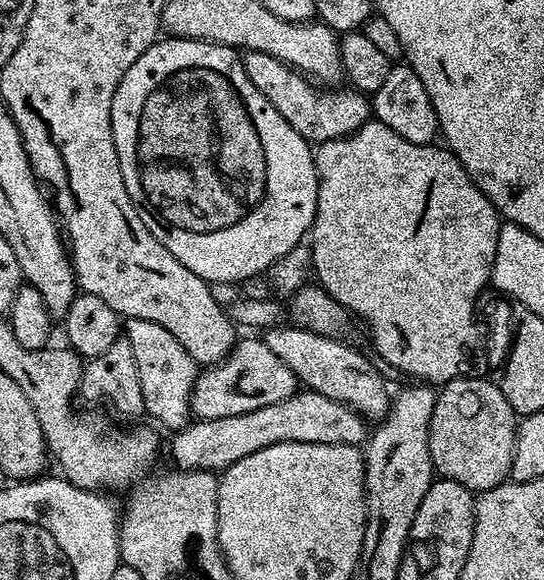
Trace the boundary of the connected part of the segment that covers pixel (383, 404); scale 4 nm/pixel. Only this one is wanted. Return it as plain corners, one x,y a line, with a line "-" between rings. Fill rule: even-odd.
289,327
267,328
264,339
268,350
272,350
272,354
276,354
276,358
288,366
288,370
292,370
299,385
324,394
324,398
349,405
365,416
367,421
381,422
386,419
386,413
392,405
392,392
386,389
381,374
370,365
364,353
357,352
350,344
341,344
341,339
316,334
307,328

